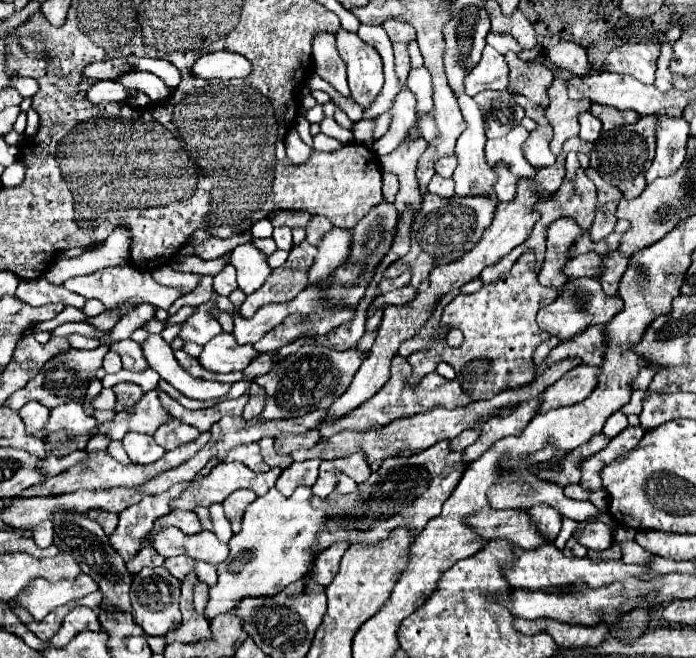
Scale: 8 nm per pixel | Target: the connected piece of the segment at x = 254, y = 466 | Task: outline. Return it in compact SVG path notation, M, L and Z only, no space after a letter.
M249 443L249 445L241 445L229 451L229 455L225 457L225 461L239 461L245 463L251 471L255 473L265 473L269 469L269 465L261 459L259 453L259 443Z

